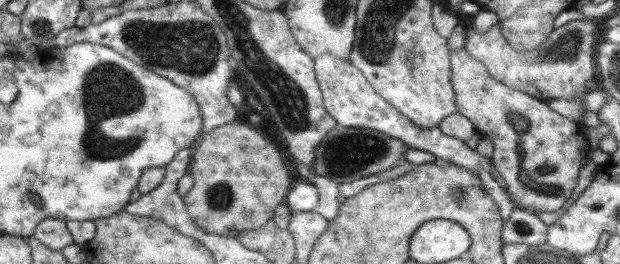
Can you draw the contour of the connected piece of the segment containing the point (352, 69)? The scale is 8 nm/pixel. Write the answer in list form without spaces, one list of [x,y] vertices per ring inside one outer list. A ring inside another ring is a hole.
[[[329,53],[319,55],[315,61],[314,71],[318,80],[326,111],[344,127],[361,127],[375,129],[393,138],[398,138],[412,149],[419,149],[444,161],[455,163],[470,170],[482,167],[484,171],[495,169],[492,160],[472,150],[465,141],[444,135],[441,129],[436,127],[423,128],[412,123],[408,117],[400,113],[393,105],[390,105],[364,77],[364,74],[348,59],[338,59]]]

